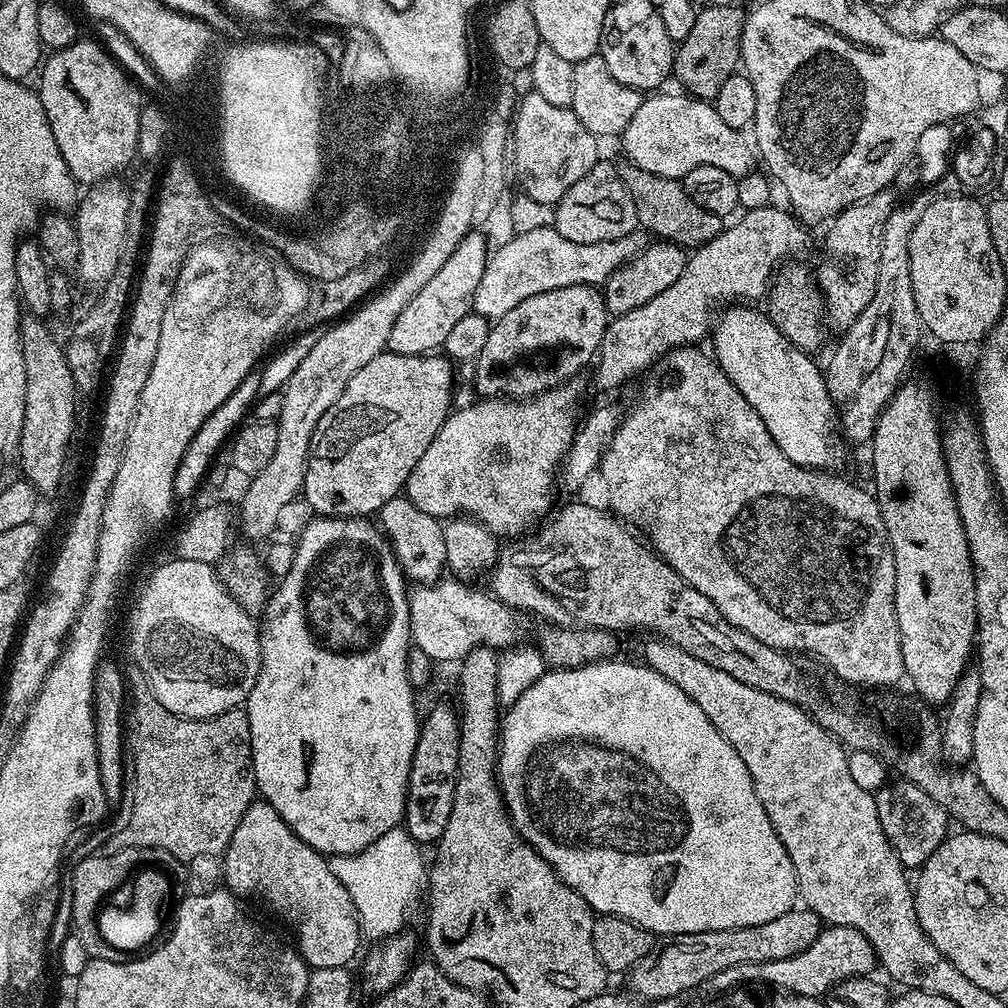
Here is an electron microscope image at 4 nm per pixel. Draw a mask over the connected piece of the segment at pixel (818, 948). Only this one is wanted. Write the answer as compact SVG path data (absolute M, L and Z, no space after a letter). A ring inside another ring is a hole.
M828 926L820 931L814 942L810 942L810 946L806 946L806 950L790 958L774 958L774 962L726 966L726 970L721 970L708 980L707 987L712 988L713 993L719 994L739 989L741 986L756 986L752 984L761 980L764 984L773 984L776 987L773 989L783 990L794 996L820 998L840 980L848 980L851 976L867 976L875 973L877 968L876 951L866 934L850 926Z

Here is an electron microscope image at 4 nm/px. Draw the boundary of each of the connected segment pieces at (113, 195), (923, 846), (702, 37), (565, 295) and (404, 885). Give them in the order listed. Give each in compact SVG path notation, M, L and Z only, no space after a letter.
M109 178L91 185L85 192L74 215L76 233L79 240L79 258L77 273L81 278L95 286L102 286L117 269L121 257L122 242L126 234L126 214L129 213L129 191L118 182L119 179Z
M907 778L899 779L885 783L884 787L875 793L878 822L882 822L882 830L890 846L896 851L900 863L905 869L916 870L941 844L944 837L949 835L950 817L948 811L938 802L934 802L934 798L923 792L917 784Z
M736 4L704 6L697 11L690 38L679 41L672 57L672 76L687 95L697 100L715 101L718 90L722 90L722 82L737 71L745 15L745 9Z
M588 284L563 286L562 289L548 290L519 302L518 306L489 327L486 346L482 346L474 361L479 395L484 398L496 398L501 394L508 398L527 398L571 381L575 377L572 375L583 364L589 365L599 353L609 319L610 313L604 304L601 289Z
M401 826L394 830L386 830L382 838L376 842L370 842L366 850L355 852L349 856L333 856L330 863L338 882L346 886L350 898L354 902L354 910L360 919L360 931L365 937L369 936L369 941L379 942L387 940L390 936L403 933L404 923L408 920L408 915L412 912L412 907L416 904L416 899L421 899L422 889L426 884L426 856L422 853L421 845L408 833L407 828Z

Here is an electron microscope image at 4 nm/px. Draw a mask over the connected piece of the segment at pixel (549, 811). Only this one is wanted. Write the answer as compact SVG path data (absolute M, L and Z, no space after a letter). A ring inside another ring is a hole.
M605 658L577 668L545 671L511 704L508 713L503 713L496 774L510 819L520 837L535 852L540 853L547 864L551 864L562 882L575 890L592 907L593 913L621 916L660 938L742 926L762 926L762 922L770 922L786 914L798 900L794 866L770 818L766 818L766 810L762 810L758 794L754 794L754 786L750 784L750 770L746 770L742 758L738 758L738 750L734 750L734 746L730 746L730 742L718 734L714 722L702 714L702 706L682 694L674 682L662 678L662 674L643 662L627 664L620 659Z

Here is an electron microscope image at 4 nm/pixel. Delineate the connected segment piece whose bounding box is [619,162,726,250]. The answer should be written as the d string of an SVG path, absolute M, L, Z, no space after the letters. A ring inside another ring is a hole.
M631 162L621 163L619 169L620 181L626 186L634 202L636 223L653 237L669 244L678 244L685 250L695 250L710 242L710 238L714 238L725 228L725 221L721 217L710 214L710 210L702 210L702 206L698 206L698 202L694 202L694 198L686 194L680 180L650 174Z

